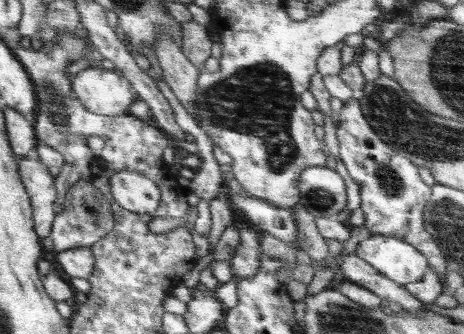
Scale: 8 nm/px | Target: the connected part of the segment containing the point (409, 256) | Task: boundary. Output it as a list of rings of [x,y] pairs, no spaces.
[[[371,235],[359,242],[354,254],[382,276],[403,286],[420,281],[430,268],[429,260],[418,247],[397,237]]]

